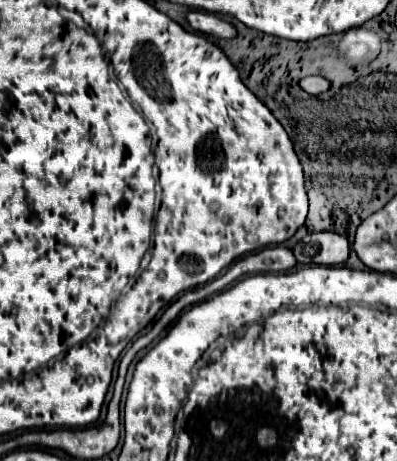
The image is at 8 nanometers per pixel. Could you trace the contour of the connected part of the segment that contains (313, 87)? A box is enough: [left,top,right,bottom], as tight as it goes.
[299,77,329,95]

